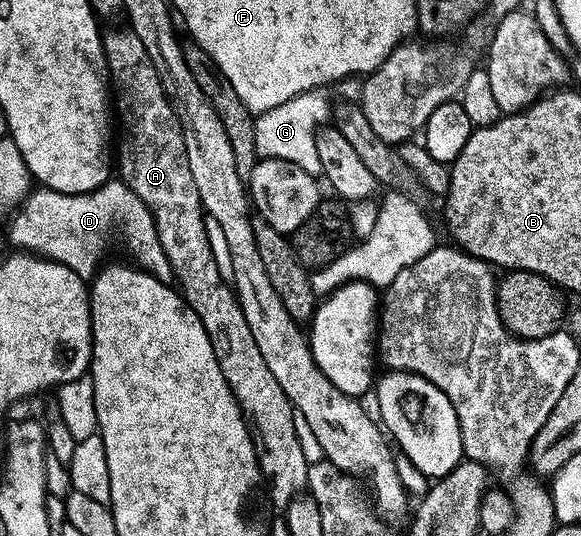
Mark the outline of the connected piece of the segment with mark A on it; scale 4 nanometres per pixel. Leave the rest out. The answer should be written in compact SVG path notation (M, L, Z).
M130 28L108 29L103 36L103 51L107 57L109 82L113 87L113 102L114 105L115 102L119 105L117 126L118 129L119 126L123 129L123 139L119 142L119 170L123 173L120 174L122 181L126 182L127 187L146 204L155 217L161 248L165 248L165 256L169 256L175 270L178 289L187 299L188 306L193 308L193 312L197 312L201 324L205 324L205 332L209 332L209 340L213 340L213 348L217 352L217 364L221 364L221 372L225 372L225 380L229 380L229 388L233 388L233 396L237 396L239 407L243 409L243 415L247 417L257 439L255 451L259 453L259 471L263 473L269 487L269 498L270 494L272 498L270 501L275 501L280 508L286 508L307 490L307 477L312 468L297 436L296 409L289 396L281 392L281 384L277 384L273 372L269 372L269 364L265 364L265 356L261 356L261 348L257 348L257 340L253 340L249 320L245 320L245 312L238 297L228 279L221 276L215 253L211 251L209 222L205 217L203 201L197 192L197 184L193 181L193 172L189 172L189 156L185 152L183 129L175 109L167 99L161 76L153 60L149 60L149 52L145 52L145 44L137 40Z

